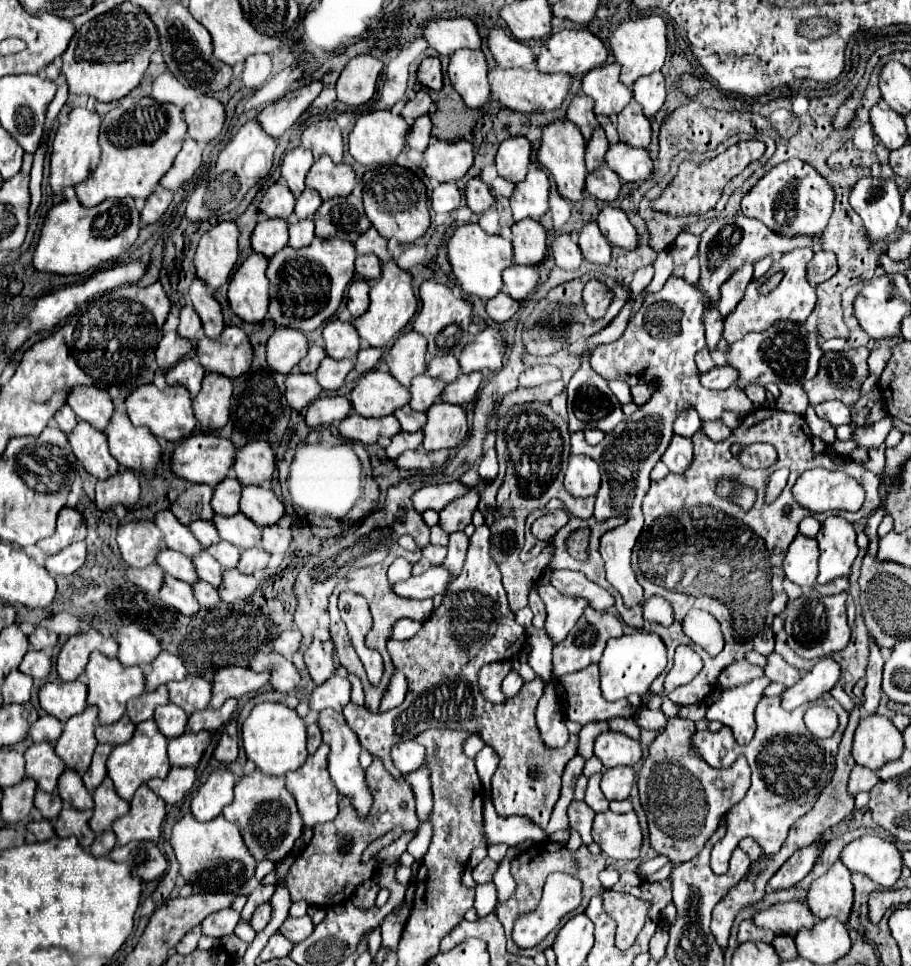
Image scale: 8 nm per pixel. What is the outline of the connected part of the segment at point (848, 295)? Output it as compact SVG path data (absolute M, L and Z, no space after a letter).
M856 283L852 287L848 287L844 293L842 293L842 311L844 311L844 319L848 319L852 315L852 301L854 297L858 295L858 289L862 287L862 283Z

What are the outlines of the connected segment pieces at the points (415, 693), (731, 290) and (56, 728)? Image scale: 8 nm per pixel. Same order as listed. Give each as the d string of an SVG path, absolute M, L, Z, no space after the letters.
M482 525L476 527L470 537L464 569L446 591L440 609L424 621L416 637L408 641L388 641L392 663L408 681L404 703L384 715L348 703L344 707L344 719L356 733L360 745L370 755L382 759L386 771L390 771L390 767L396 771L390 759L392 745L414 739L424 729L462 729L480 735L502 761L492 777L492 803L496 813L500 817L522 815L532 819L538 827L546 827L560 795L562 771L576 755L578 737L570 735L570 741L562 749L548 749L542 743L535 720L538 701L544 693L540 677L524 683L520 692L504 703L505 709L500 709L502 705L488 703L478 689L478 669L490 661L512 659L520 649L524 649L524 627L514 621L514 613L508 609L498 565L490 557L490 529Z
M742 265L736 273L732 273L732 277L728 281L724 281L724 285L720 289L720 301L718 301L718 309L720 309L722 317L726 317L728 313L732 313L736 309L750 279L752 279L752 265Z
M42 715L30 729L30 737L34 743L42 743L42 741L48 741L48 743L56 743L60 733L62 733L64 725L52 717L52 715Z

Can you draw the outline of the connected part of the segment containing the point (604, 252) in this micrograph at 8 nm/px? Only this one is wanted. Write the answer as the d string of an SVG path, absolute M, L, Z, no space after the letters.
M586 223L582 227L578 243L580 243L584 259L600 263L600 265L606 265L610 261L610 249L612 247L608 245L608 239L600 233L596 223Z

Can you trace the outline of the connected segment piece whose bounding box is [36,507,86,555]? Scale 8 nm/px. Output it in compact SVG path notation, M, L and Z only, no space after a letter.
M62 507L58 513L58 525L56 525L56 533L48 539L38 541L36 545L46 553L46 555L56 555L60 553L60 549L82 541L86 537L86 521L84 515L78 509L70 509L70 507Z

